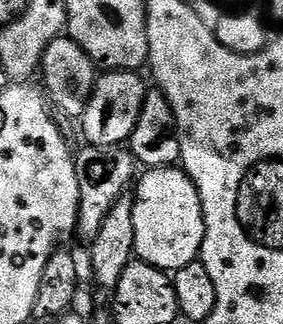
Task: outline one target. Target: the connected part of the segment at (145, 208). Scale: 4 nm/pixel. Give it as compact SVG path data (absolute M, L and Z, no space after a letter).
M177 166L151 168L140 173L136 188L137 192L135 191L133 196L133 251L136 259L145 260L151 266L170 274L194 263L201 254L205 237L205 219L203 206L199 202L199 190L191 182L189 175Z

